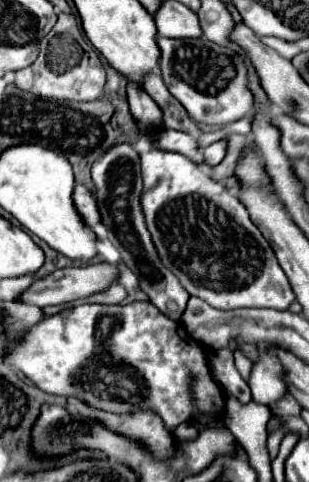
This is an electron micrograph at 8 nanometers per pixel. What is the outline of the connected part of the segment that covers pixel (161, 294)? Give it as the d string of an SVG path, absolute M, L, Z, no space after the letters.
M117 144L113 146L109 152L103 154L101 160L97 160L91 168L91 176L95 182L95 196L99 202L99 210L103 216L103 224L107 228L107 236L109 240L117 242L117 250L121 252L123 262L139 276L139 284L141 290L149 296L149 300L161 310L165 312L165 316L179 320L189 294L185 292L185 288L179 284L179 280L161 264L157 250L151 242L149 230L145 226L145 220L141 216L141 204L139 204L139 196L141 196L141 170L139 170L139 156L133 150L133 146L129 144Z

